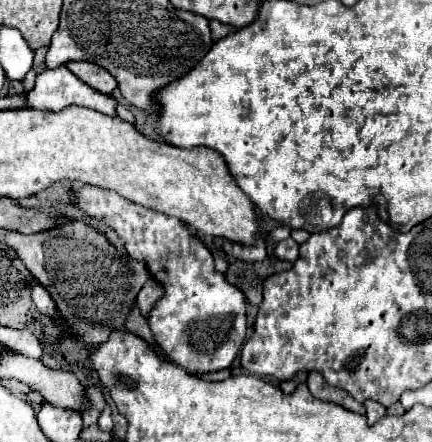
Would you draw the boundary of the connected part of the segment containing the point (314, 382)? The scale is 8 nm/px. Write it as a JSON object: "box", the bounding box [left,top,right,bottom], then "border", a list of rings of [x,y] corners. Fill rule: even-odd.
{"box":[306,372,364,414],"border":[[[310,372],[306,384],[308,384],[308,390],[310,390],[310,394],[314,398],[320,398],[320,400],[326,400],[326,402],[334,402],[338,406],[344,406],[350,412],[356,412],[356,414],[364,414],[364,406],[360,402],[356,402],[348,392],[344,392],[340,388],[326,386],[326,382],[322,380],[322,376],[318,372]]]}

